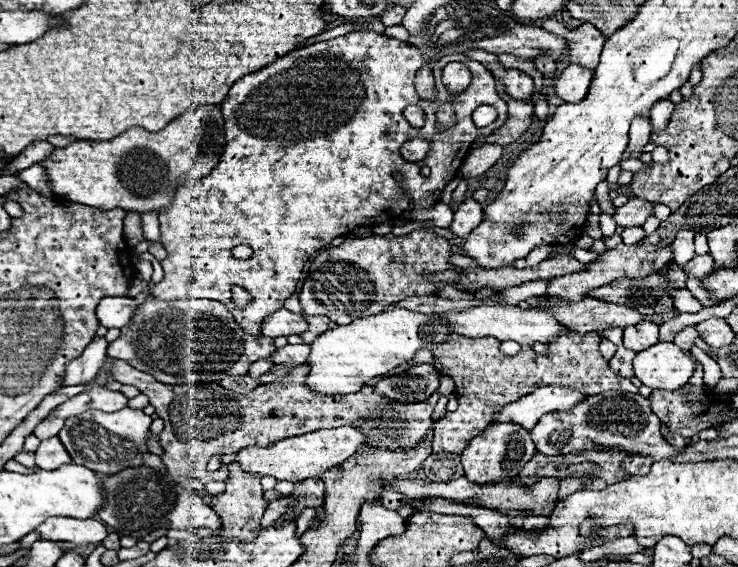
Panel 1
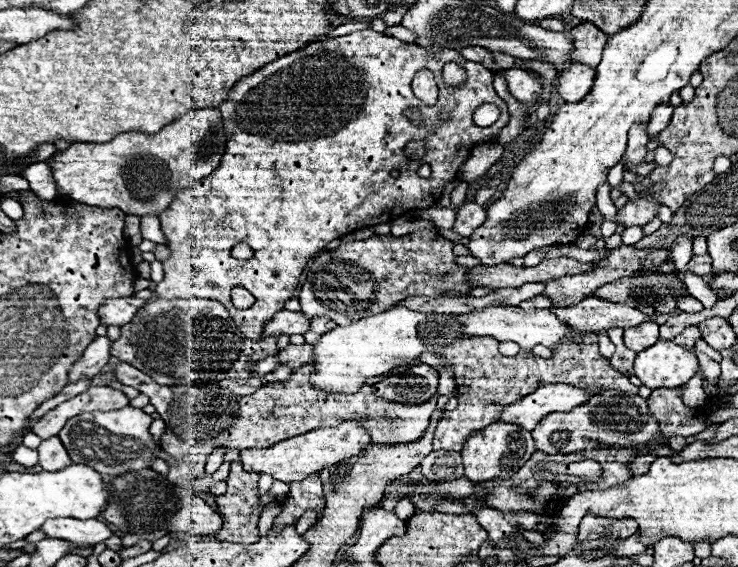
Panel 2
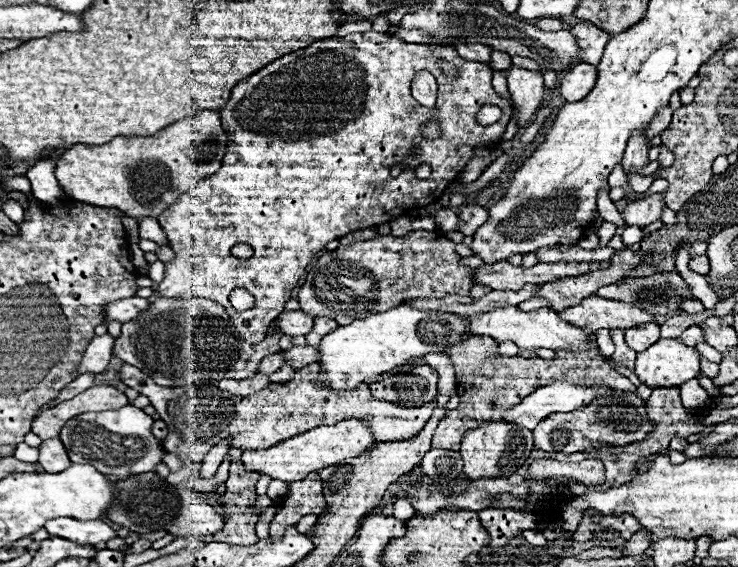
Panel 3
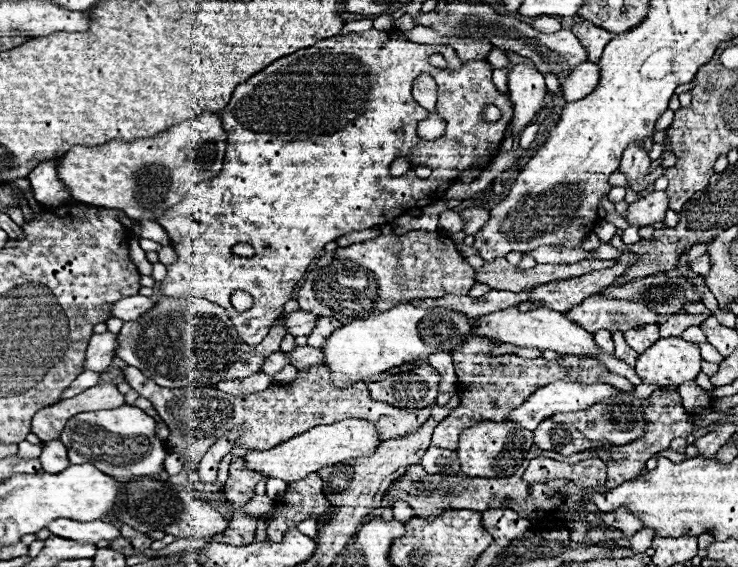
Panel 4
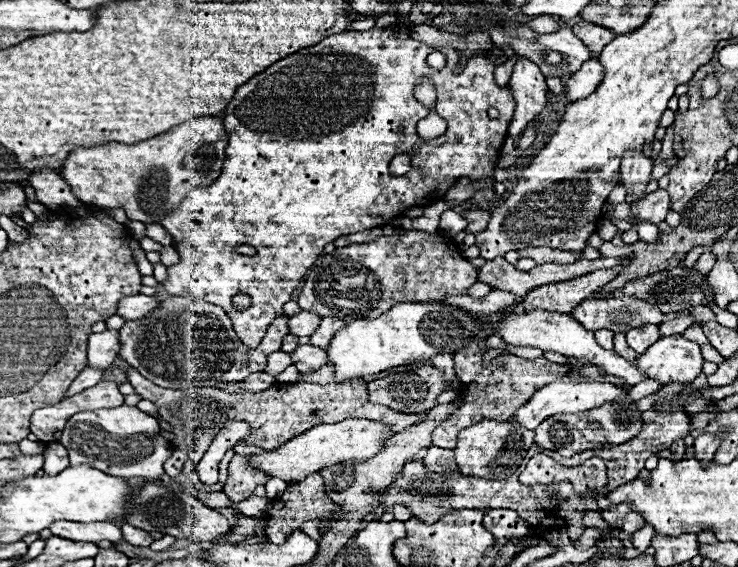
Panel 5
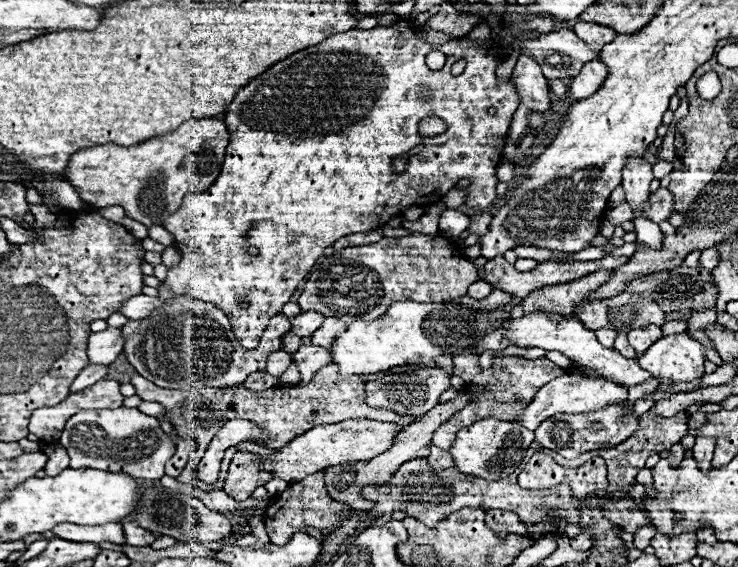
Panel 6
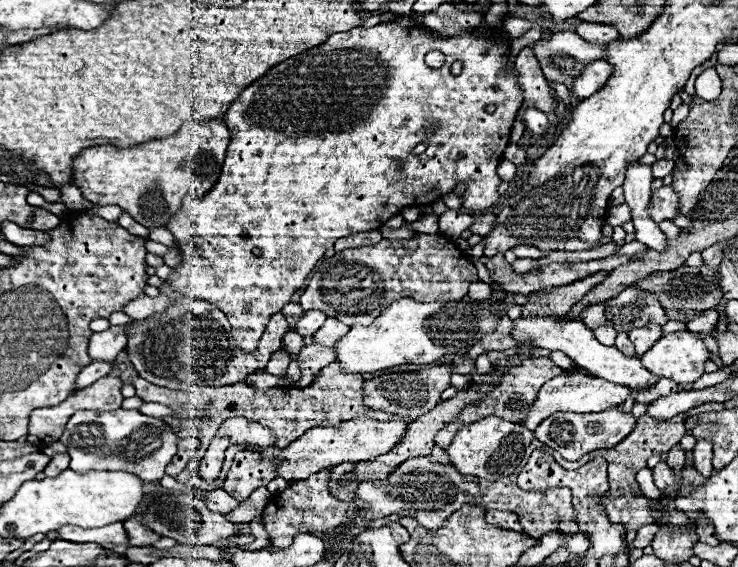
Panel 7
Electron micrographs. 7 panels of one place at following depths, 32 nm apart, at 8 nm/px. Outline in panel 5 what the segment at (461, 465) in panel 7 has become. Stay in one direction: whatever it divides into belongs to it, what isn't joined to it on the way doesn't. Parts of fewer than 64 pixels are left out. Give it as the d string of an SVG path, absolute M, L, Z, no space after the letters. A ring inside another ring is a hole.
M482 420L470 428L464 428L458 434L458 442L454 452L458 470L466 476L480 476L488 480L504 480L516 472L522 464L528 448L534 442L534 432L526 430L518 422L498 422L498 420Z

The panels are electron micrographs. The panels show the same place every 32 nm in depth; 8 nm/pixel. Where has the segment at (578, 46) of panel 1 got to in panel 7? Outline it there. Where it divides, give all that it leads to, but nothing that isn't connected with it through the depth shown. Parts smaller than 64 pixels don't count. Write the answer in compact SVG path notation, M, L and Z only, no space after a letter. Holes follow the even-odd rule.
M580 22L576 26L576 34L592 44L610 44L618 40L618 30L612 24L594 24L594 22Z

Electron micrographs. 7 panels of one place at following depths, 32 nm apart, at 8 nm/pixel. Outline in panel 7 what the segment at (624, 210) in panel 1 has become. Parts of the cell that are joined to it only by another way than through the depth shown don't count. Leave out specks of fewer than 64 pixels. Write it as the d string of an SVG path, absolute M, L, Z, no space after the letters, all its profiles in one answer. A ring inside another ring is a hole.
M662 186L660 190L656 190L652 194L650 216L656 222L668 220L668 218L676 218L678 214L680 214L678 212L678 196L676 196L676 192L674 192L672 186Z

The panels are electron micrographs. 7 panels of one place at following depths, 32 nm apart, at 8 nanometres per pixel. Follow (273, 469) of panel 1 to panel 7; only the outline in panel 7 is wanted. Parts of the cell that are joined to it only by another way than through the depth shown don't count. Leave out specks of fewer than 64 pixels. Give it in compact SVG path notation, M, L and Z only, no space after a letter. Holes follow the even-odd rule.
M368 416L346 420L340 426L316 426L284 448L284 452L278 456L278 460L282 460L278 476L286 480L304 480L304 476L316 474L336 464L373 460L394 448L404 438L406 428L408 422L402 418L374 420Z

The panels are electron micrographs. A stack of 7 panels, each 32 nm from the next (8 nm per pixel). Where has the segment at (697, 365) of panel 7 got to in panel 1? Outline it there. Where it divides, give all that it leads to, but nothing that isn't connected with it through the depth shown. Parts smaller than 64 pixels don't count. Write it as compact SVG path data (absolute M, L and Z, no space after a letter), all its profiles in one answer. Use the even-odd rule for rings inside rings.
M658 342L634 358L634 376L652 390L676 390L688 384L696 358L682 352L674 342Z

